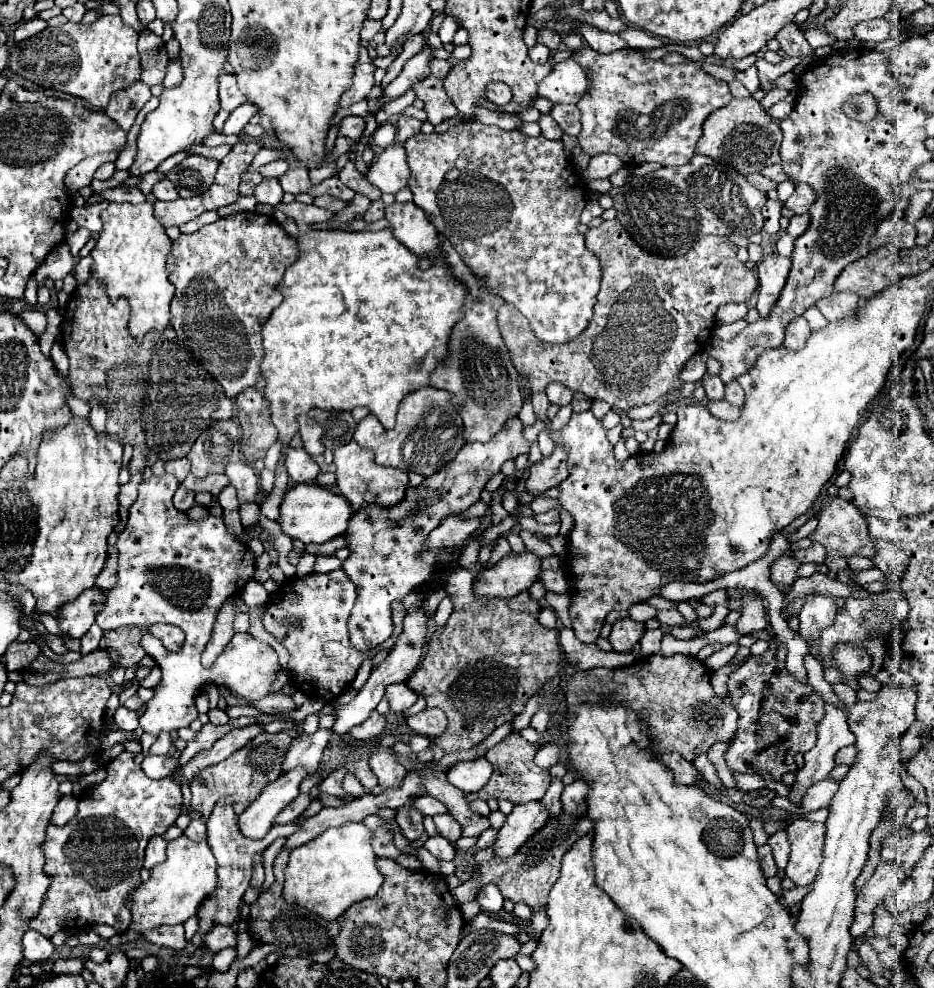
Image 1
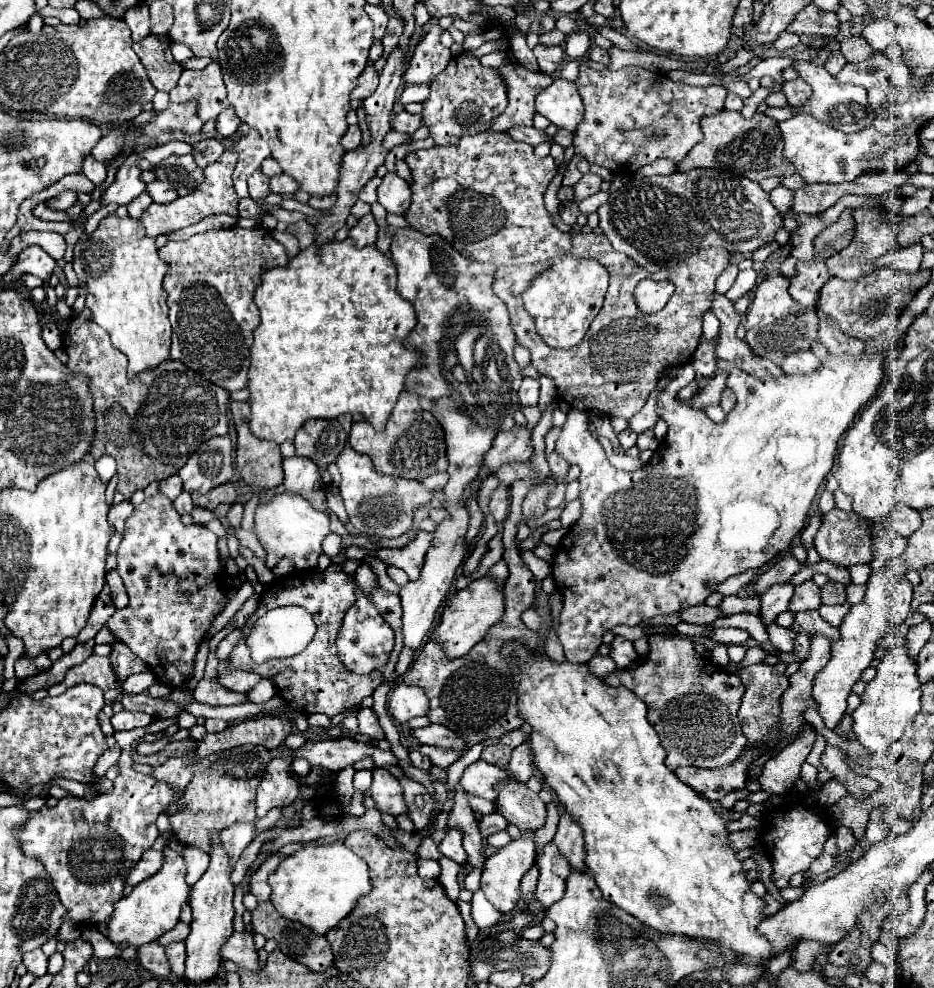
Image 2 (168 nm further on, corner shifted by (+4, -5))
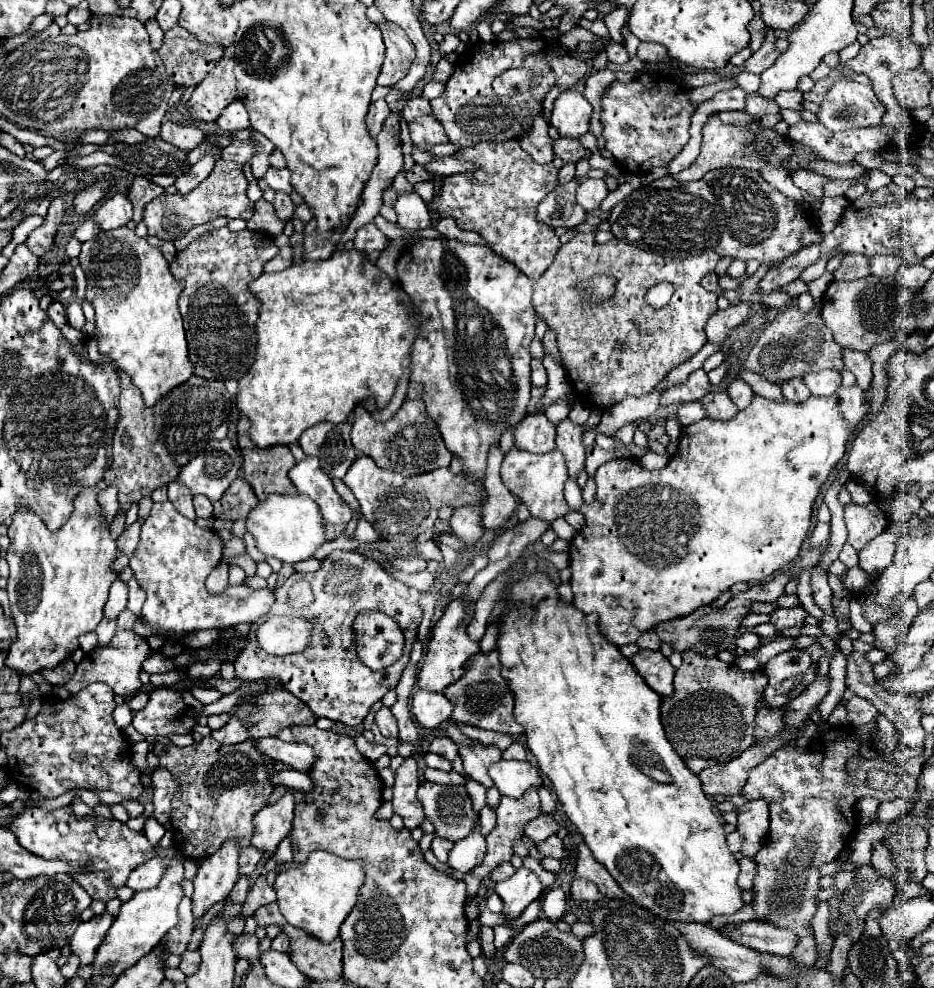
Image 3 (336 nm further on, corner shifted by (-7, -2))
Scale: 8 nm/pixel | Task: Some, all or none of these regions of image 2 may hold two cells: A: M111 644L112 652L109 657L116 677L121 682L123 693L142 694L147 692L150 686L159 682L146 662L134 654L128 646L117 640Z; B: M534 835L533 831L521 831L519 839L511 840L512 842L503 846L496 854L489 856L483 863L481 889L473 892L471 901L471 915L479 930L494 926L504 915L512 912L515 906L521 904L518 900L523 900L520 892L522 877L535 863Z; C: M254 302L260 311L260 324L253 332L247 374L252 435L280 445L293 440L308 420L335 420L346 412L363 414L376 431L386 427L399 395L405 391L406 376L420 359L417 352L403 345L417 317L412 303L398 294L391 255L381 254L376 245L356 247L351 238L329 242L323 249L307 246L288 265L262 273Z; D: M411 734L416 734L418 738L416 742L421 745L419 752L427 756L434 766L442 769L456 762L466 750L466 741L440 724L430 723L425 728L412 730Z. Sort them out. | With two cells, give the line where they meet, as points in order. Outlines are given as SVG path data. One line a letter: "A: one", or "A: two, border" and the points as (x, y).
A: two, border (148, 670), (131, 674), (121, 682)
B: two, border (481, 888), (485, 897), (503, 915)
C: one
D: two, border (421, 745), (427, 744), (429, 746), (453, 749), (459, 755)

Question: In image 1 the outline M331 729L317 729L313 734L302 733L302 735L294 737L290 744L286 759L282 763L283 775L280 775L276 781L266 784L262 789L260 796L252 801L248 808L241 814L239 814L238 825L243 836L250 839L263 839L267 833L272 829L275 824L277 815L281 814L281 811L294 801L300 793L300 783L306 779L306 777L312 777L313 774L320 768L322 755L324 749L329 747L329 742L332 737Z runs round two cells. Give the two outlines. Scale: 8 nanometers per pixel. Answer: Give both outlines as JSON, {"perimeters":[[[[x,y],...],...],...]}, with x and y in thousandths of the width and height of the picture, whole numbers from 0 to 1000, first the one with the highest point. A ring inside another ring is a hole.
{"perimeters":[[[[339,738],[335,743],[323,742],[315,746],[310,753],[306,768],[302,772],[303,781],[312,780],[316,776],[327,776],[334,786],[343,777],[347,758],[352,756],[355,746],[354,738]]],[[[319,775],[285,794],[278,806],[256,824],[255,835],[260,846],[274,850],[285,847],[297,825],[319,807],[321,793],[330,785],[328,777]]]]}

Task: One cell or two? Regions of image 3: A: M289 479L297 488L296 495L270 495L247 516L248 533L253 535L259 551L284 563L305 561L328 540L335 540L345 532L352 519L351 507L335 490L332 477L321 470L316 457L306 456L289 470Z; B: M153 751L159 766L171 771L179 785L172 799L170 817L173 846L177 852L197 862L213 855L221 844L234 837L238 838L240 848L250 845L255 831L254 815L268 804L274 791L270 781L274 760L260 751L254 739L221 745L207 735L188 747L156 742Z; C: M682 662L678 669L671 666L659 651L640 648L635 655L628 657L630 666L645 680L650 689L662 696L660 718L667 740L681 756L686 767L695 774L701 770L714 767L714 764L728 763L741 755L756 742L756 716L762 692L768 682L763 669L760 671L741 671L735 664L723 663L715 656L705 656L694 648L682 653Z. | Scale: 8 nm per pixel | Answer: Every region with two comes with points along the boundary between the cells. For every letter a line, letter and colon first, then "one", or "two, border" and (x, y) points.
A: two, border (298, 493), (306, 494), (318, 507), (323, 519), (327, 540)
B: one
C: two, border (675, 669), (672, 692), (669, 695), (662, 696)

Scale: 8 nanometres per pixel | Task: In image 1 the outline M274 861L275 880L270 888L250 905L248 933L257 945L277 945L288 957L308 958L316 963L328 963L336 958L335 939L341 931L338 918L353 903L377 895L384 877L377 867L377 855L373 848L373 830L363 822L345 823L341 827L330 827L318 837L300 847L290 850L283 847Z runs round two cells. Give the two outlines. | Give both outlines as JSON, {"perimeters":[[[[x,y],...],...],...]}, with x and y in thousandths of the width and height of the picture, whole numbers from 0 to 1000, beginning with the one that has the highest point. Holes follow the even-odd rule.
{"perimeters":[[[[389,832],[353,837],[337,849],[316,857],[304,884],[304,911],[327,918],[351,932],[364,929],[378,914],[403,907],[411,894],[399,858],[399,840]]],[[[303,857],[293,871],[294,891],[289,899],[268,916],[268,928],[266,928],[266,944],[275,956],[284,954],[297,956],[308,969],[330,970],[338,975],[351,975],[360,970],[359,950],[365,942],[364,933],[351,932],[335,922],[322,918],[316,914],[307,914],[302,906],[306,877],[310,868],[310,858]]]]}

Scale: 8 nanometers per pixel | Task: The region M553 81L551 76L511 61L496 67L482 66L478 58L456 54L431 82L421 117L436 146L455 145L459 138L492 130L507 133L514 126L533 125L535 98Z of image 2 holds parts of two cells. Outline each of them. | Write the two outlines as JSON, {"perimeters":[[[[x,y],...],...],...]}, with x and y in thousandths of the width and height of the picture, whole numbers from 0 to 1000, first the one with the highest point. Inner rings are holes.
{"perimeters":[[[[496,54],[484,57],[482,64],[459,86],[460,94],[453,103],[451,118],[467,148],[487,147],[495,138],[520,134],[544,106],[539,78],[529,69],[516,67],[512,59]]],[[[555,62],[531,68],[530,72],[541,82],[544,106],[540,113],[526,123],[525,132],[543,135],[550,128],[570,128],[573,99],[577,92],[589,87],[592,79],[578,72],[566,71]]]]}

